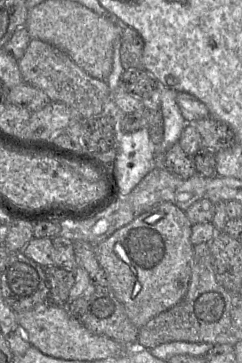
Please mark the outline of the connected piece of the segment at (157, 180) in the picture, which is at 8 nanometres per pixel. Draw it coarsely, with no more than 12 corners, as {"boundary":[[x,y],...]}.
{"boundary":[[153,168],[126,199],[135,216],[161,202],[186,211],[206,178]]}

